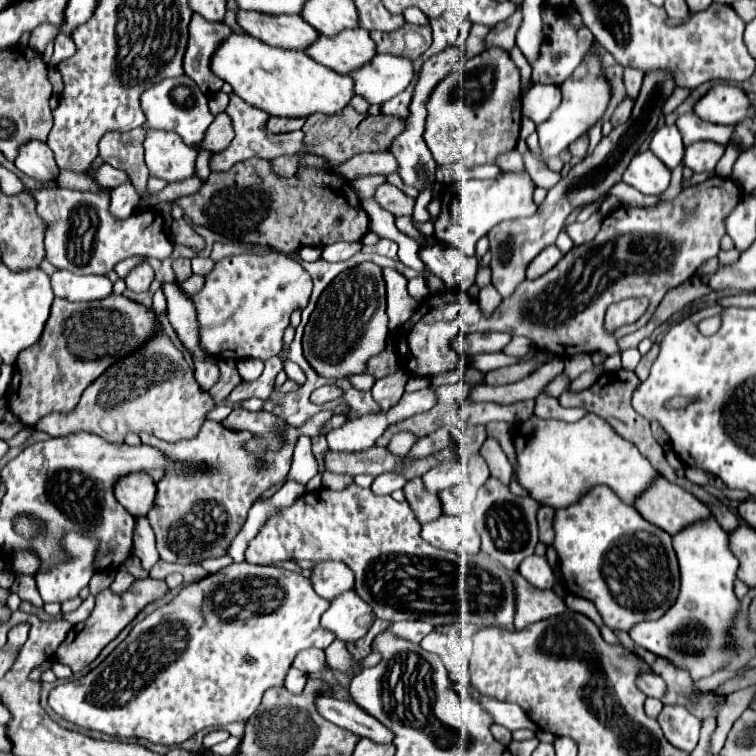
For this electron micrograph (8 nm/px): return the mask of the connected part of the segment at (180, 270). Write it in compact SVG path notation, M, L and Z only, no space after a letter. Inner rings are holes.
M188 258L175 259L172 268L175 272L176 278L180 281L184 281L192 274L191 261Z

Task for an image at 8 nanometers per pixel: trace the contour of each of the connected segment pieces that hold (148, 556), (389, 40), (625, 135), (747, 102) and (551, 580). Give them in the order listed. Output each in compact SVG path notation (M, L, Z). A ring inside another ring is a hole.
M147 517L137 519L135 537L133 537L133 553L141 559L141 567L145 571L151 571L151 567L159 561L159 553L155 549L155 535Z
M407 23L393 33L373 31L371 37L377 43L377 53L405 55L409 59L417 59L429 49L431 27L417 27Z
M665 69L665 71L649 71L643 79L639 97L635 99L635 107L633 113L629 117L627 123L617 125L607 137L603 137L599 141L599 145L595 147L595 151L591 155L587 155L583 161L579 161L577 165L571 167L571 171L561 177L561 181L551 187L547 191L545 201L539 205L537 213L533 217L527 219L513 219L513 221L505 221L495 225L489 231L489 243L491 243L491 273L493 273L493 285L495 289L501 293L501 297L509 297L513 295L513 291L521 285L521 281L525 281L525 271L527 265L531 263L533 257L539 255L539 251L543 251L545 247L553 245L557 235L563 229L563 223L567 219L567 215L587 203L593 203L595 199L603 197L609 193L609 189L621 181L629 161L639 153L643 141L647 141L653 131L657 129L659 123L659 115L663 115L663 105L665 99L669 99L671 91L677 87L675 83L675 75L673 71ZM659 93L661 93L661 103L659 105Z
M717 83L695 105L695 113L703 121L717 125L737 125L755 113L755 107L747 93L729 83Z
M533 553L525 557L519 565L519 573L537 589L553 589L555 585L555 573L543 555Z

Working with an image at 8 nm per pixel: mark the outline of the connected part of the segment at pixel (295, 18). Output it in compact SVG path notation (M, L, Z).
M239 11L239 25L259 41L271 47L305 51L317 41L319 31L309 27L299 15L267 15L259 11Z

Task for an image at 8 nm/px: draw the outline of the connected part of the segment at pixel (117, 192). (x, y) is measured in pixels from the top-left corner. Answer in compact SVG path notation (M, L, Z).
M125 183L125 185L119 185L113 189L109 211L115 219L127 219L135 211L137 203L139 203L139 195L137 195L135 187L131 183Z

